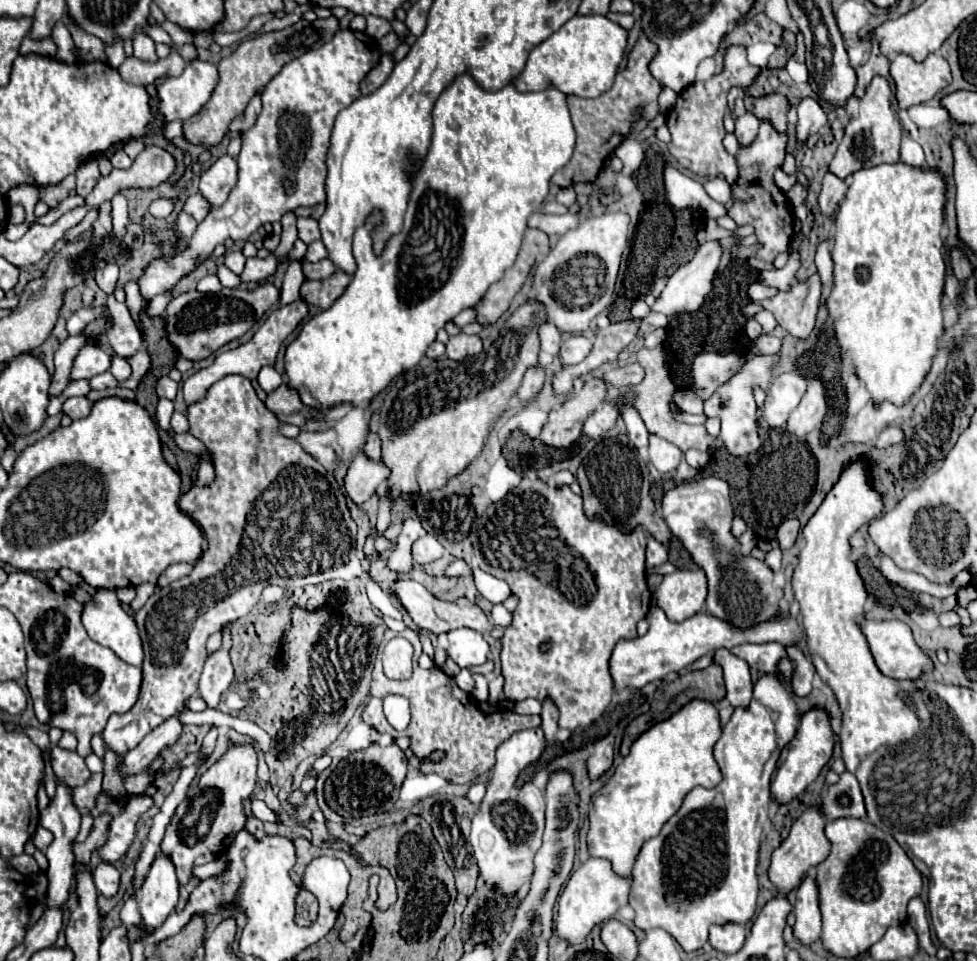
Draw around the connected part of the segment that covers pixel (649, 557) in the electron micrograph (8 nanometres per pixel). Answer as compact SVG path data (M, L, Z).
M648 537L648 547L646 547L646 569L654 569L660 567L662 563L666 563L668 559L668 551L662 543L656 543L656 539Z

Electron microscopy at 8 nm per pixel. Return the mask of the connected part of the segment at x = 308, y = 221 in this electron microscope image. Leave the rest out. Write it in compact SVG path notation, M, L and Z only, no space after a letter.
M300 217L298 219L298 239L302 239L304 243L312 243L320 239L318 221L314 221L312 217Z

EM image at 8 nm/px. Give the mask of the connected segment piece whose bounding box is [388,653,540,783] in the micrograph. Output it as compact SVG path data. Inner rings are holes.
M420 653L414 655L414 673L408 681L388 681L388 683L392 683L392 693L404 695L412 703L412 719L410 719L410 725L404 731L404 735L408 735L412 739L414 755L428 755L428 751L434 751L434 749L448 751L448 759L444 759L444 765L440 765L440 767L420 767L424 773L438 773L438 775L450 779L452 783L470 783L478 775L482 775L482 773L486 773L494 767L494 751L504 739L510 739L510 735L516 733L518 729L532 729L532 727L540 725L540 715L516 715L516 713L504 715L504 711L494 711L494 713L480 711L476 707L476 703L472 701L474 699L471 695L462 691L456 685L454 679L446 677L444 671L440 671L440 669L420 669L418 663L416 663L418 655Z

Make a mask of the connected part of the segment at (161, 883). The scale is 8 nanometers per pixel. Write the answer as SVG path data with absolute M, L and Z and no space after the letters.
M160 855L152 863L152 871L140 889L140 913L146 933L154 933L178 903L178 881L172 861Z

